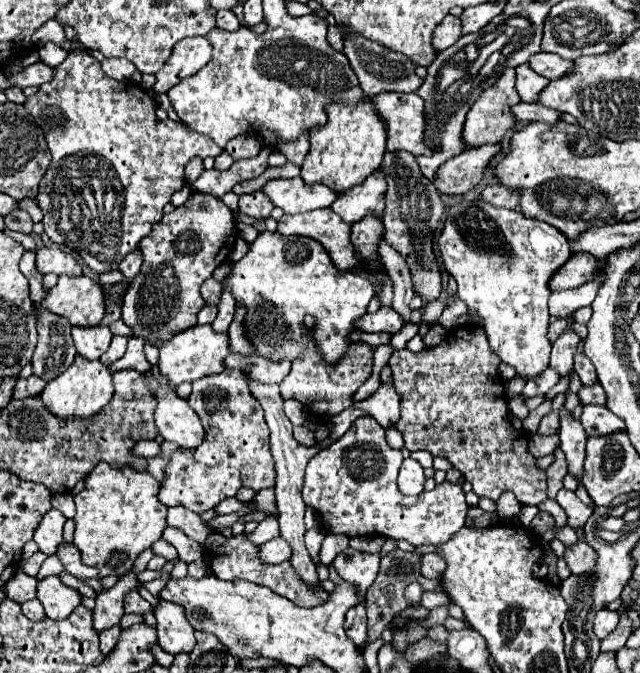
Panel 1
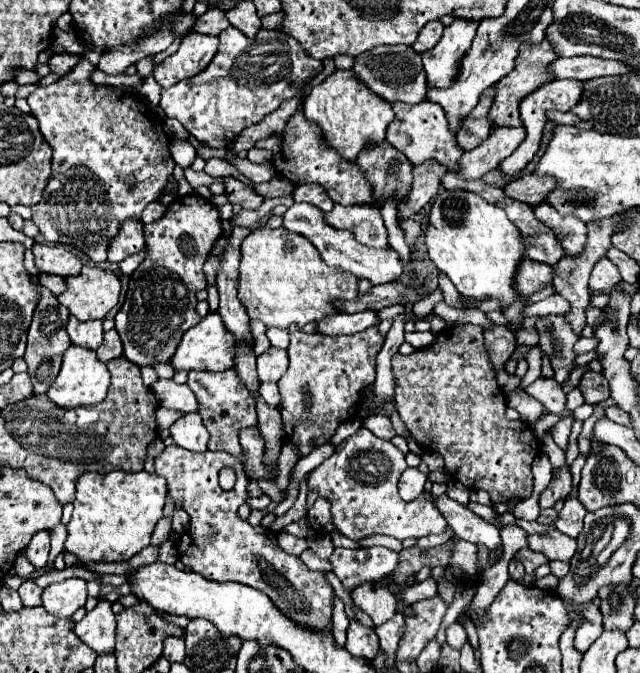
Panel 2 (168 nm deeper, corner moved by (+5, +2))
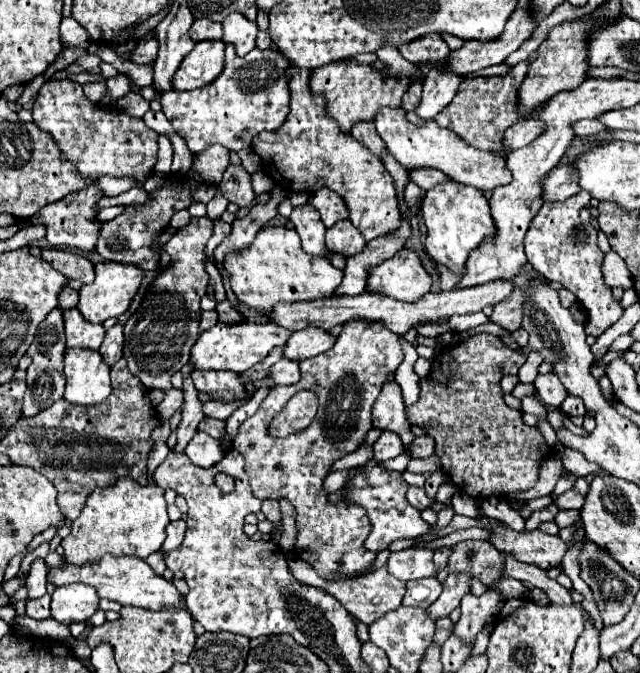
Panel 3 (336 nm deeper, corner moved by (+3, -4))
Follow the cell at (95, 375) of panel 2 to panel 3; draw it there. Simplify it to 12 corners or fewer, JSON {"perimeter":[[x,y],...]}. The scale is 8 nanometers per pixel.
{"perimeter":[[67,349],[63,399],[99,405],[113,391],[99,351]]}

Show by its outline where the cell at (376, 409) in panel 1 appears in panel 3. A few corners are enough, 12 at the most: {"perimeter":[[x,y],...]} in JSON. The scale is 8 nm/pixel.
{"perimeter":[[381,431],[373,443],[373,457],[387,461],[403,453],[393,431]]}

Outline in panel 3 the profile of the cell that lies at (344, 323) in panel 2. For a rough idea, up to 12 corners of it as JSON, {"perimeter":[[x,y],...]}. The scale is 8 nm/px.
{"perimeter":[[319,327],[291,333],[287,359],[325,353],[337,337]]}

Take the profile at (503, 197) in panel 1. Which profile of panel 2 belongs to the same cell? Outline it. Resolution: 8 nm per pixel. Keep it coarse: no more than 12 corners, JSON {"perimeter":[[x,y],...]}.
{"perimeter":[[523,175],[503,191],[539,205],[557,187],[555,177]]}

